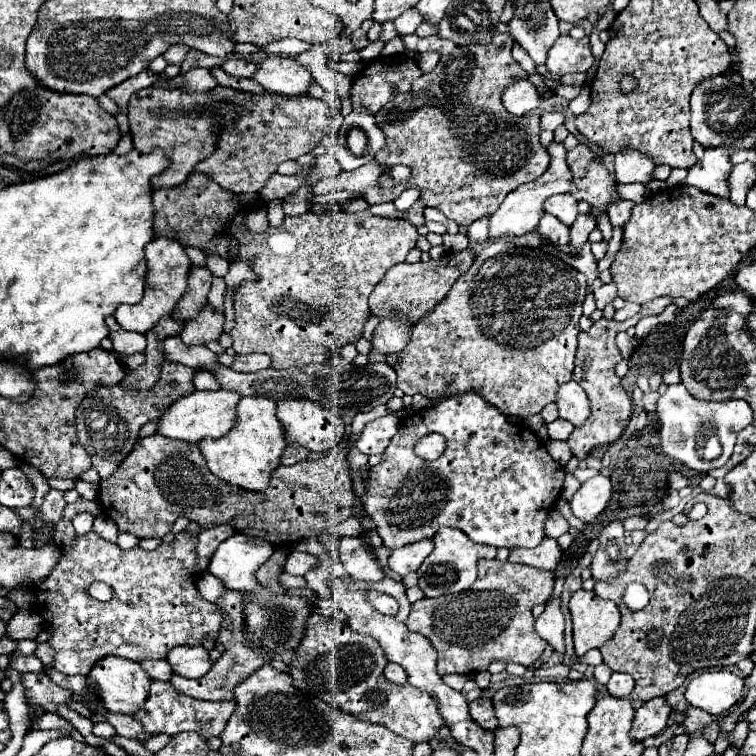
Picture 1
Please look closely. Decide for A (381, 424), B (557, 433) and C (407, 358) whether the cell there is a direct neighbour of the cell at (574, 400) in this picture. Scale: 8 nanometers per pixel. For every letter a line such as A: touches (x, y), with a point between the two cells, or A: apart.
A: apart
B: touches (567, 420)
C: touches (558, 388)

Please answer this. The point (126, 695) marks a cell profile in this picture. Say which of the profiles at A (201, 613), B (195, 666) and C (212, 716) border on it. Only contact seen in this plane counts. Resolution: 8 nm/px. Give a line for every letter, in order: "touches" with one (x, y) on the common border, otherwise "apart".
A: touches (115, 656)
B: apart
C: touches (146, 699)

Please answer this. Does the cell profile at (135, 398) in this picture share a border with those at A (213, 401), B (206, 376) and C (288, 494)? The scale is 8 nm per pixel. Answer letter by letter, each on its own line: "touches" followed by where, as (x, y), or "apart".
A: touches (174, 402)
B: touches (193, 379)
C: touches (122, 462)

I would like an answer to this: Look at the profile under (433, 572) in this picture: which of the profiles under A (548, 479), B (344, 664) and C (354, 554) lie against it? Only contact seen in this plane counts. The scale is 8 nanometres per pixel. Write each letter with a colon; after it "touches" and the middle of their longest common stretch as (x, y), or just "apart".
A: touches (465, 534)
B: apart
C: apart

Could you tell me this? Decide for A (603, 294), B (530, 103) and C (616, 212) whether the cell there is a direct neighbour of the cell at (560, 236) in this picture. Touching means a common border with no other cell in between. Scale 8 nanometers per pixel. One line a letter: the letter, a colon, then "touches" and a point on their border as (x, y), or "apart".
A: apart
B: apart
C: apart

